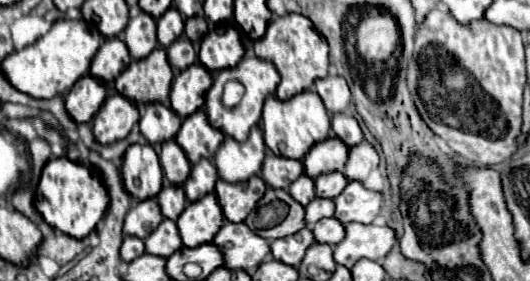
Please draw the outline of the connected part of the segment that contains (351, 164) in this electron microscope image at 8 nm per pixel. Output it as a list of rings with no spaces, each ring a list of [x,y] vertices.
[[[361,141],[359,145],[349,149],[349,159],[347,159],[343,173],[349,181],[353,181],[353,179],[365,181],[369,171],[375,169],[377,165],[379,165],[379,155],[377,155],[375,147],[369,141]]]

